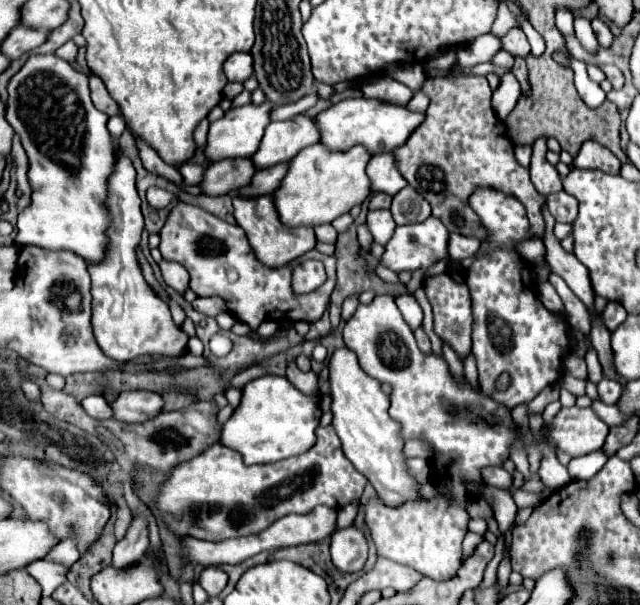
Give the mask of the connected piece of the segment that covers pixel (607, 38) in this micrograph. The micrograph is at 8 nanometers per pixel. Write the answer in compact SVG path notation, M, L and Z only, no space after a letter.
M593 18L591 26L593 26L593 32L595 32L599 44L605 46L605 48L609 48L613 44L613 32L609 28L609 22L603 20L603 18Z

